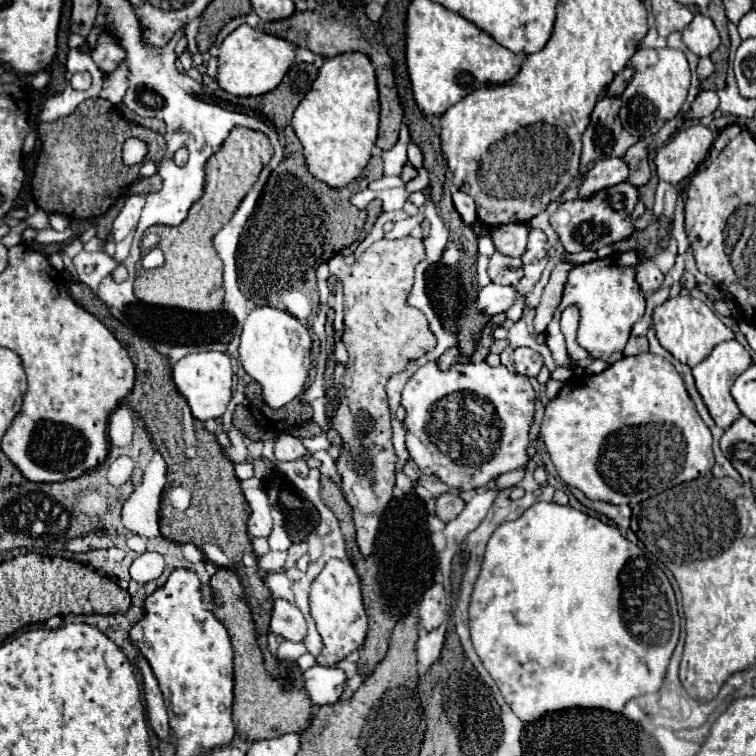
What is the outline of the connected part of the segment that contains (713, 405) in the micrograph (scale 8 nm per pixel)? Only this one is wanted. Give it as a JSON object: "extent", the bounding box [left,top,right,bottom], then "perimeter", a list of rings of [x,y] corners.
{"extent":[692,339,752,429],"perimeter":[[[732,339],[732,341],[724,341],[720,345],[716,345],[714,351],[700,365],[696,365],[692,369],[692,375],[694,375],[694,381],[696,381],[698,393],[702,395],[702,399],[706,403],[712,419],[716,421],[716,425],[722,427],[722,429],[730,427],[734,423],[734,419],[740,415],[740,409],[736,407],[736,403],[734,403],[732,395],[730,395],[730,387],[732,387],[734,379],[742,371],[746,371],[750,367],[750,363],[752,363],[750,353],[736,339]]]}

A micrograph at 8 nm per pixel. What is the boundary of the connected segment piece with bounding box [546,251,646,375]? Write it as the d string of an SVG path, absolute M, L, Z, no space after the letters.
M618 253L610 255L606 259L596 259L584 265L576 265L566 281L562 303L558 305L552 323L546 329L546 345L550 347L550 353L558 367L568 367L574 371L574 375L582 375L582 367L574 365L574 361L568 355L566 339L560 331L560 313L564 307L576 303L580 307L580 325L578 325L578 345L590 347L590 355L598 359L608 359L612 353L622 351L632 325L644 315L644 293L634 281L634 267L640 263L636 253Z

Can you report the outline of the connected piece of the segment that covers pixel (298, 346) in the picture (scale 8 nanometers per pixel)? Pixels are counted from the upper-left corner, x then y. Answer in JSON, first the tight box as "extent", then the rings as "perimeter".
{"extent":[240,307,310,409],"perimeter":[[[256,307],[244,321],[240,337],[240,363],[244,371],[262,387],[262,399],[268,407],[280,409],[298,397],[304,389],[310,369],[310,333],[288,311],[274,307]]]}

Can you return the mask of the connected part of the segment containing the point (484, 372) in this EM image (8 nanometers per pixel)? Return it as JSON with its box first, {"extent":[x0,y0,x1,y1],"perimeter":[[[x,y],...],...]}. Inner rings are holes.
{"extent":[402,361,534,491],"perimeter":[[[428,361],[424,367],[414,371],[402,391],[402,405],[406,409],[404,429],[406,429],[406,447],[410,459],[418,465],[424,475],[436,475],[448,487],[458,491],[474,491],[478,487],[486,487],[492,479],[502,473],[526,469],[530,463],[528,445],[530,445],[530,425],[534,421],[534,389],[530,379],[518,373],[510,373],[504,365],[490,367],[486,361],[482,363],[454,363],[446,371],[440,371],[436,361]],[[468,393],[474,397],[474,403],[452,403],[452,397]],[[482,401],[482,421],[478,421],[478,411]]]}

